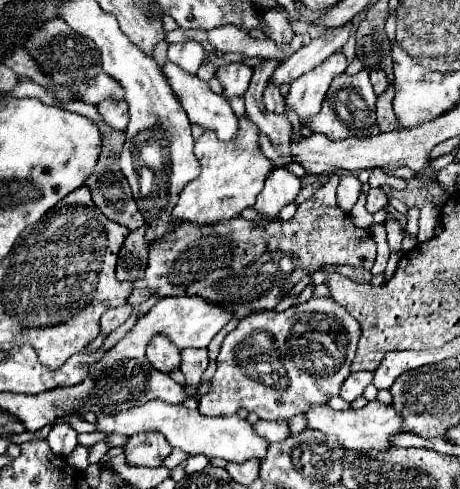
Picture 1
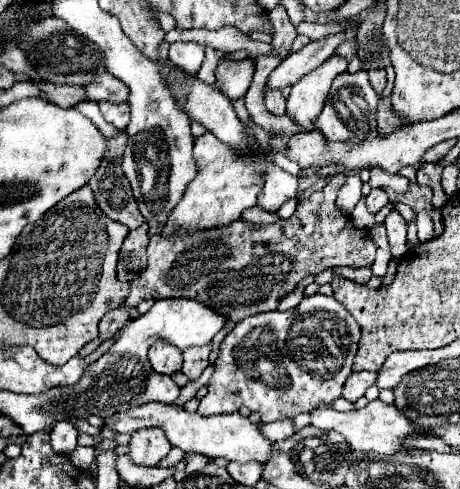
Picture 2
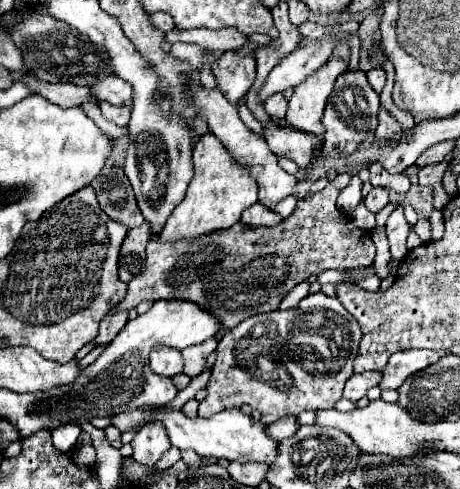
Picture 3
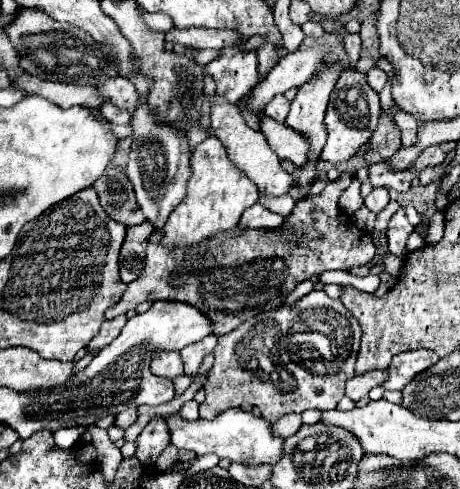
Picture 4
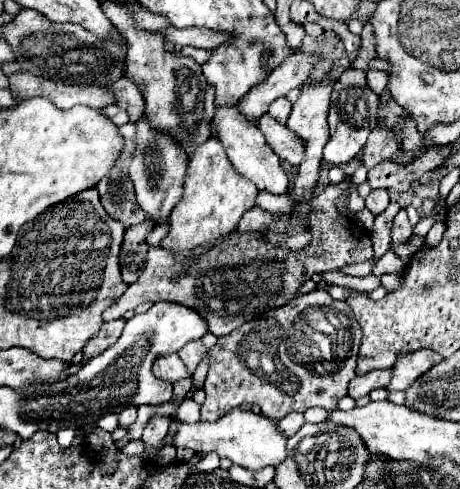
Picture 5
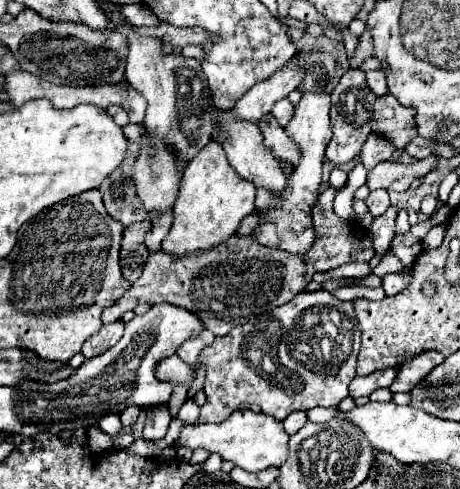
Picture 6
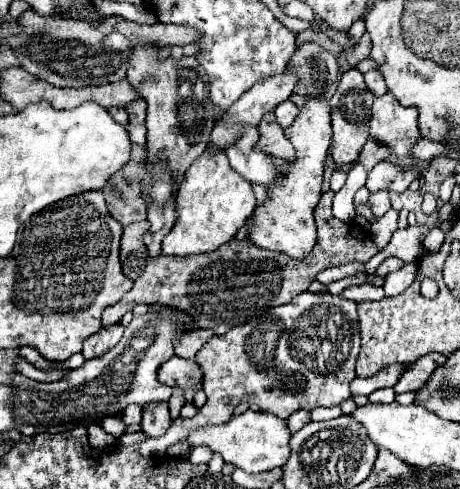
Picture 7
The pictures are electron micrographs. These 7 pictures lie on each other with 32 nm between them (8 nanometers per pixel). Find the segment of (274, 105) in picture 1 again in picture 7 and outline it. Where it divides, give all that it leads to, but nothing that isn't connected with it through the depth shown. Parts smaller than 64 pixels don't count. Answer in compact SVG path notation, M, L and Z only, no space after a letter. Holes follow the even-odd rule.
M284 100L284 102L280 102L280 104L274 108L276 120L278 120L278 124L280 124L282 128L288 128L288 126L292 124L292 120L296 118L296 112L298 112L298 108L296 108L296 104L292 104L290 100Z

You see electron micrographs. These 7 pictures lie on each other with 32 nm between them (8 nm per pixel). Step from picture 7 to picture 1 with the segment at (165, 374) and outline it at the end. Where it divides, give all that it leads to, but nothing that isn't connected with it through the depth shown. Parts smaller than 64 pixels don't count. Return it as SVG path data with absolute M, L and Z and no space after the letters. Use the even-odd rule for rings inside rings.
M164 334L152 336L152 340L146 348L146 356L148 356L150 364L160 372L170 372L180 366L180 350Z

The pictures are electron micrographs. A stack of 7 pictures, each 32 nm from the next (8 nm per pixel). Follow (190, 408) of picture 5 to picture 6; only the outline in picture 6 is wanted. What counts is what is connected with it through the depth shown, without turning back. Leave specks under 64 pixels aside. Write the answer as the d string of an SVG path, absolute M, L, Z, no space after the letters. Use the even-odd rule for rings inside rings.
M187 399L179 409L177 418L187 423L194 423L199 414L200 407L192 399Z

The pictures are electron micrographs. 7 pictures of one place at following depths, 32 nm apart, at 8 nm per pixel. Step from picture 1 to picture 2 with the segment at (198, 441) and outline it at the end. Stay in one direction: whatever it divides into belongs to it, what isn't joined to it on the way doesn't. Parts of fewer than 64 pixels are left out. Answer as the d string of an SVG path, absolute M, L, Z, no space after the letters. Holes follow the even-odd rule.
M142 404L136 408L126 410L118 420L106 418L102 428L112 428L120 434L134 434L144 428L160 428L164 430L168 442L184 452L194 452L194 454L204 454L206 458L224 458L224 460L236 460L236 462L248 462L248 460L258 460L266 462L270 456L270 446L272 442L266 440L254 422L248 418L240 416L238 412L232 414L218 414L218 416L200 416L198 412L188 412L182 406L174 404Z

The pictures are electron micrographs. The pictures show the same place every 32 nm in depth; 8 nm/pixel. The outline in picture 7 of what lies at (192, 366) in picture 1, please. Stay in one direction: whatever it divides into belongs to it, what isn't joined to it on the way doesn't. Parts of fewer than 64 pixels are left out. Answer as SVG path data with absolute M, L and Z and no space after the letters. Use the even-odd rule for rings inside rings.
M196 330L196 332L188 332L186 336L182 336L182 340L176 344L176 356L184 358L184 360L194 360L196 352L202 348L204 342L208 342L214 336L212 330Z

